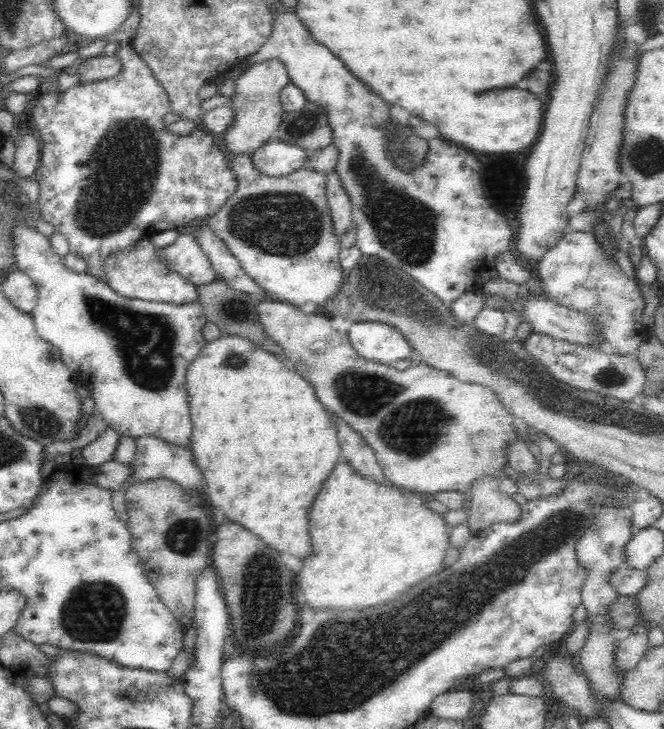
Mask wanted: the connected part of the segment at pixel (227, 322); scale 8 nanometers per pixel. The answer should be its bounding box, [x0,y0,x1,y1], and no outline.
[198,280,287,362]

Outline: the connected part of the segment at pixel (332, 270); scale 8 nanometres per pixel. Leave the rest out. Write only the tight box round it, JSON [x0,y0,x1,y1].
[206,152,347,311]

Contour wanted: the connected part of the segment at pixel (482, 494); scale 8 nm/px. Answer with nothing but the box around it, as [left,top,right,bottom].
[466,478,522,536]

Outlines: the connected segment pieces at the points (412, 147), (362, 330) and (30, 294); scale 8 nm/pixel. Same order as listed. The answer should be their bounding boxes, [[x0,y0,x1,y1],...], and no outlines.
[[383,120,430,172],[346,321,412,365],[1,268,37,313]]

